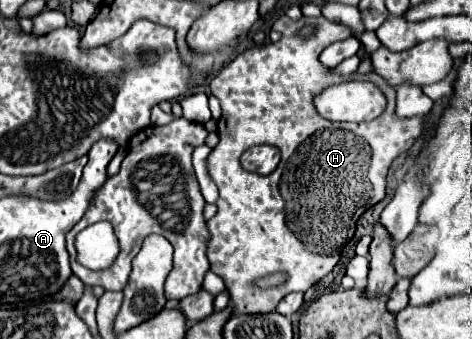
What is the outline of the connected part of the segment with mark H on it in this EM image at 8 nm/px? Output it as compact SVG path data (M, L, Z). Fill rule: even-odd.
M279 16L273 24L277 32L281 32L279 42L261 44L247 48L239 56L235 56L213 80L211 92L221 100L223 116L217 124L219 144L211 150L207 158L207 170L213 182L219 188L217 214L207 220L207 230L211 234L207 242L207 258L211 270L223 278L225 288L231 296L233 312L237 314L261 314L273 312L281 298L291 292L305 292L323 276L327 276L335 264L339 262L343 246L353 238L355 224L359 216L385 198L387 190L387 172L393 160L407 152L413 142L423 132L423 116L417 118L397 118L395 116L395 88L389 86L379 74L335 74L331 68L319 62L319 54L331 44L353 36L353 32L337 22L319 18L291 20L289 16ZM305 24L315 24L319 28L311 38L299 38L297 32ZM361 78L379 84L379 88L387 96L387 110L379 116L379 120L365 124L345 124L345 122L329 122L321 118L313 108L313 94L319 94L323 88L339 84L343 80ZM257 144L271 144L281 150L281 162L271 174L255 174L247 172L241 166L241 154ZM269 274L285 274L287 280L273 288L259 288L257 280Z

